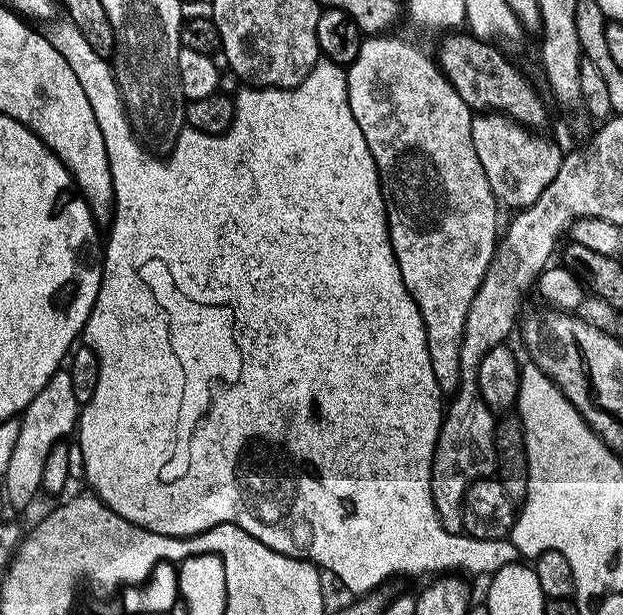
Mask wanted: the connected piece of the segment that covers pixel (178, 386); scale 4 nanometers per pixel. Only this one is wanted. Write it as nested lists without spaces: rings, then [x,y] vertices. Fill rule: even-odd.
[[[66,18],[60,20],[60,24],[57,24],[58,22],[52,23],[50,25],[52,28],[46,29],[45,35],[47,41],[57,50],[57,54],[61,54],[61,58],[65,58],[65,62],[69,62],[73,74],[77,74],[77,82],[81,82],[85,95],[89,97],[89,103],[93,105],[93,115],[97,117],[97,126],[101,126],[101,134],[105,134],[105,150],[109,150],[109,170],[113,172],[113,190],[115,191],[115,215],[112,216],[109,225],[111,241],[108,244],[106,241],[105,244],[101,290],[97,294],[93,314],[82,334],[86,347],[94,350],[99,359],[97,390],[89,403],[82,405],[77,429],[77,447],[84,455],[85,484],[91,487],[88,489],[99,497],[101,503],[109,506],[117,514],[121,514],[121,518],[125,518],[125,522],[133,522],[139,528],[149,530],[153,534],[176,536],[179,540],[185,540],[199,536],[202,532],[213,530],[217,526],[225,526],[226,524],[237,526],[253,538],[257,538],[257,542],[269,546],[269,550],[277,550],[277,554],[285,554],[294,560],[309,560],[324,573],[332,572],[352,592],[352,597],[355,598],[362,598],[370,593],[380,591],[384,587],[383,583],[393,579],[394,576],[432,575],[431,577],[434,577],[436,574],[466,574],[468,577],[492,578],[507,566],[520,563],[520,545],[511,543],[510,539],[494,540],[493,542],[472,540],[466,535],[445,530],[443,520],[440,519],[439,511],[435,506],[431,471],[435,469],[435,447],[439,444],[439,433],[443,430],[445,394],[439,389],[439,383],[433,374],[433,362],[429,362],[429,346],[427,345],[423,315],[417,302],[409,294],[405,278],[401,276],[401,266],[397,262],[395,250],[391,245],[391,227],[387,224],[387,203],[383,197],[383,179],[379,177],[377,162],[369,150],[369,142],[365,142],[365,134],[361,134],[361,126],[357,126],[357,118],[353,118],[353,110],[349,106],[346,71],[338,64],[321,62],[311,71],[309,78],[305,78],[305,82],[296,88],[244,87],[234,97],[235,117],[231,129],[224,136],[210,136],[196,128],[184,127],[183,133],[179,135],[179,141],[173,149],[175,168],[170,168],[165,161],[154,160],[151,157],[154,155],[144,147],[132,130],[131,124],[127,121],[127,111],[123,105],[119,83],[115,80],[115,69],[109,63],[108,57],[97,54],[97,50],[93,50],[93,46],[89,46],[85,34],[81,34],[81,30],[77,30],[77,26],[70,20]]]

